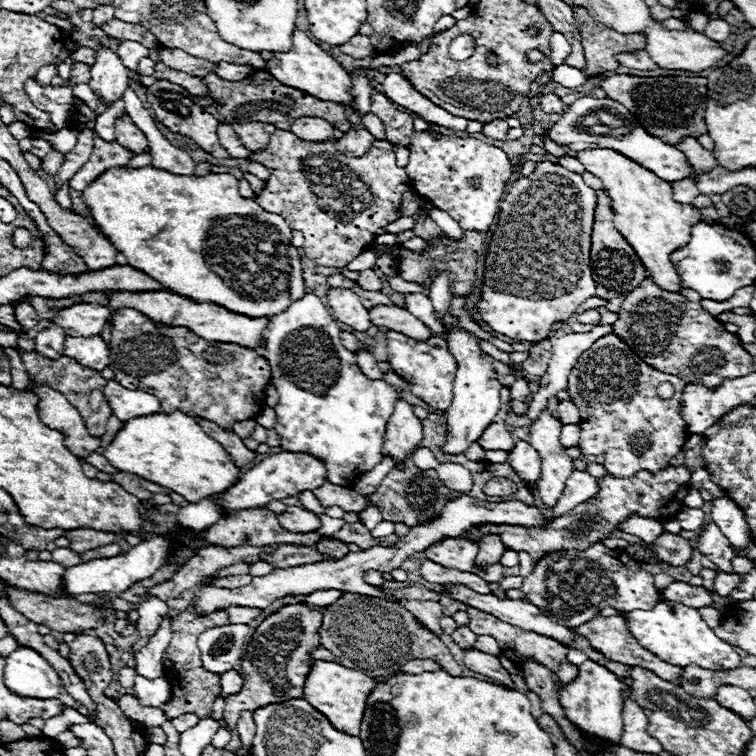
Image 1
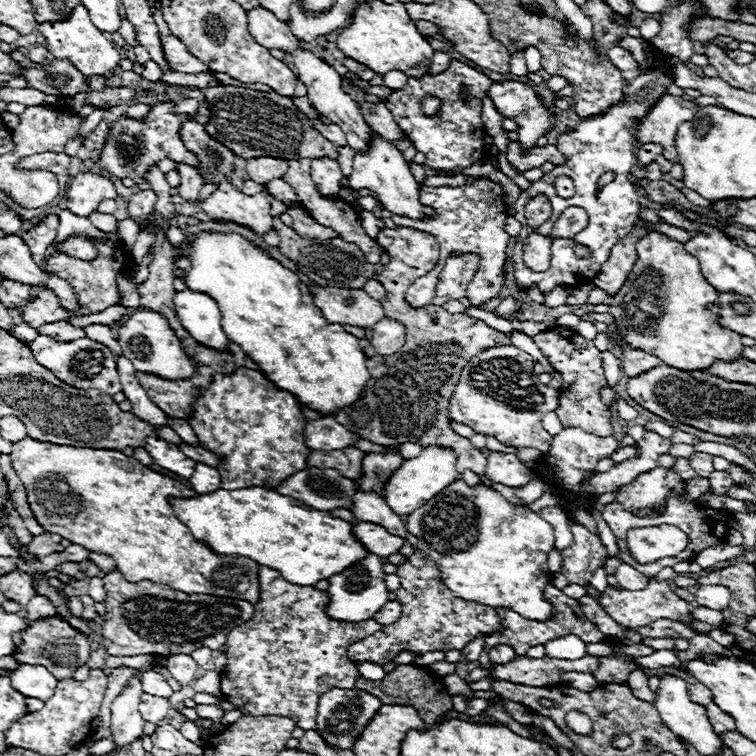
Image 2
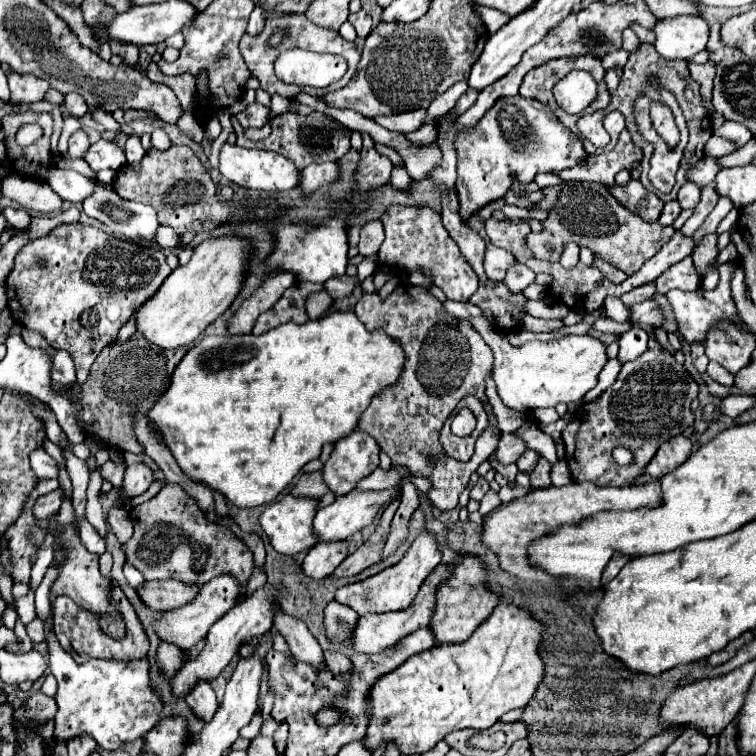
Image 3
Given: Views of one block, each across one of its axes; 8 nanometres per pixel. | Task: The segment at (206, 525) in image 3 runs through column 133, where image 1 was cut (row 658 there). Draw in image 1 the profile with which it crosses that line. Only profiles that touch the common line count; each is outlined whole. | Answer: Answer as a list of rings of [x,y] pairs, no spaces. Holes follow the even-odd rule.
[[[468,608],[466,612],[468,612],[468,616],[470,616],[468,628],[472,628],[472,632],[476,632],[476,636],[482,636],[482,634],[492,636],[492,638],[498,642],[498,646],[502,648],[504,656],[506,656],[508,660],[512,660],[516,666],[522,666],[524,656],[534,656],[540,664],[544,664],[546,668],[550,668],[550,670],[556,674],[556,678],[558,678],[560,682],[564,682],[564,684],[572,682],[572,680],[578,676],[578,668],[566,662],[566,652],[568,652],[568,648],[566,648],[564,644],[560,644],[558,640],[548,638],[548,636],[538,634],[538,632],[532,632],[532,630],[524,630],[524,628],[512,626],[512,624],[508,624],[508,622],[504,622],[504,620],[492,616],[492,614],[486,614],[486,612],[482,612],[482,610],[476,610],[476,608]]]

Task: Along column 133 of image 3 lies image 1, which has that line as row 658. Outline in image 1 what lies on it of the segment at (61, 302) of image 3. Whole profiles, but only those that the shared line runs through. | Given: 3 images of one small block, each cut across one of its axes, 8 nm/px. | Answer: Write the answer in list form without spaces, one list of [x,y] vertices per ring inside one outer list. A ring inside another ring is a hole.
[[[304,602],[282,606],[278,612],[268,616],[252,634],[250,648],[242,658],[240,676],[244,678],[244,686],[238,696],[230,696],[224,708],[224,720],[230,730],[234,728],[242,710],[254,712],[256,708],[264,708],[264,704],[276,704],[292,698],[304,698],[304,684],[312,670],[314,658],[310,650],[320,646],[320,624],[326,606],[308,606]]]

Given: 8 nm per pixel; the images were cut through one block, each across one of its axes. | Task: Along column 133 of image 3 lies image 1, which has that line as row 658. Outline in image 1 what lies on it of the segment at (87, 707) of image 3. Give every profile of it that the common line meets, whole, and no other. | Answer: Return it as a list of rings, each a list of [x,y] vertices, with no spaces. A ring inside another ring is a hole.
[[[660,602],[652,610],[634,610],[626,616],[628,630],[636,640],[648,648],[652,654],[660,656],[660,660],[672,666],[690,666],[696,664],[706,670],[730,670],[740,668],[740,654],[736,648],[714,634],[714,630],[700,618],[696,608],[678,604],[678,602]]]

